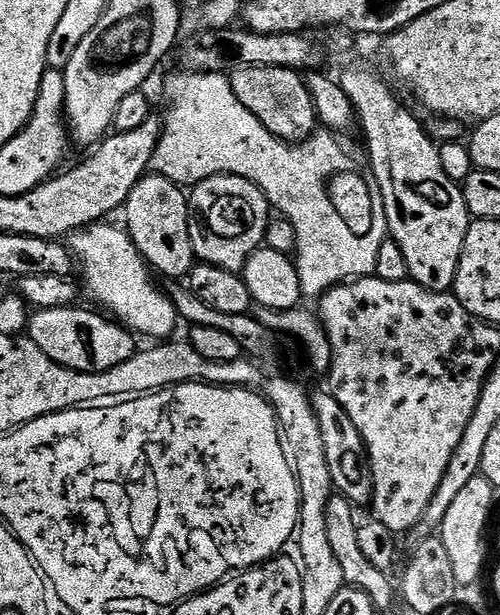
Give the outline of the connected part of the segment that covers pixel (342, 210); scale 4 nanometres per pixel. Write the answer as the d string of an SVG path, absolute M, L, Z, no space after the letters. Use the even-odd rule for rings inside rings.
M182 74L171 75L167 79L167 99L172 107L167 111L167 120L162 120L150 170L180 185L194 185L211 179L214 175L236 175L256 183L272 208L281 213L282 218L288 219L293 229L297 229L293 258L303 282L304 296L322 297L325 292L341 283L374 276L379 254L383 251L383 242L388 242L389 232L385 201L370 166L364 160L362 163L353 152L346 151L335 140L338 138L326 129L301 143L284 143L269 133L269 129L265 129L265 125L261 125L261 121L253 117L253 113L249 113L241 101L237 101L231 80L226 74Z

